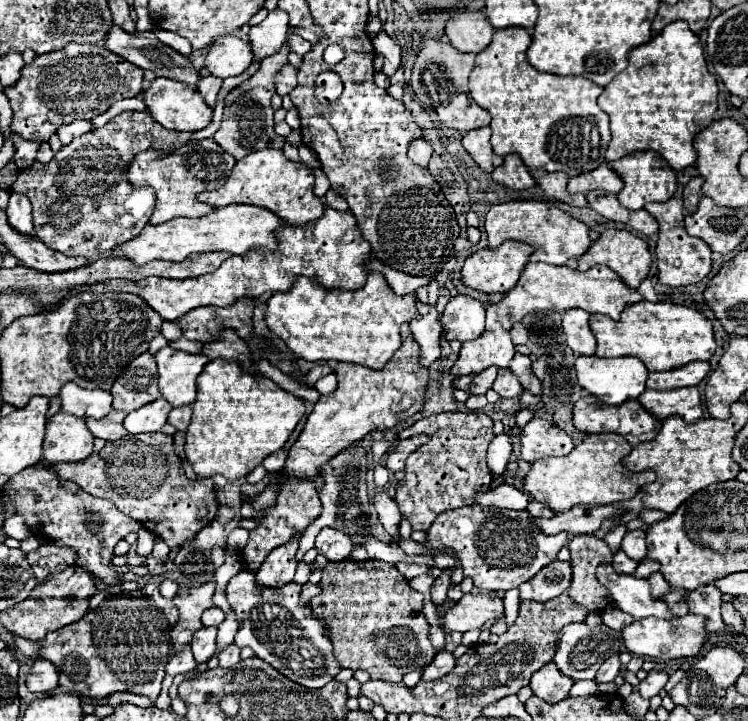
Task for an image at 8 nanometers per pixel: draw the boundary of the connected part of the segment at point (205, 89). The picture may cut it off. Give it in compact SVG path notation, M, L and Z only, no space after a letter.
M212 75L202 77L202 81L198 83L198 91L202 93L202 99L210 105L210 109L214 109L214 105L216 105L216 93L218 93L220 85L222 85L222 79L212 77Z

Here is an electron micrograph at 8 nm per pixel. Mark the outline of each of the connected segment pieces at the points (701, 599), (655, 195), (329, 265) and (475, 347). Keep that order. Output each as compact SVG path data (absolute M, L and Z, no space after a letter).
M702 585L686 593L686 601L690 605L690 613L706 617L706 629L710 633L726 631L726 623L722 621L722 615L720 615L722 593L718 591L716 585Z
M638 151L630 153L618 161L612 161L610 167L622 177L624 187L618 193L618 201L626 209L642 209L650 201L668 201L676 191L676 173L670 169L670 165L654 151Z
M326 207L324 217L303 227L280 226L276 231L278 237L278 253L260 253L252 251L246 255L228 257L214 273L206 273L194 279L162 279L162 277L146 277L142 281L126 281L114 279L110 283L98 283L90 287L80 287L78 291L128 291L140 295L162 319L174 321L194 307L200 305L216 305L216 307L232 307L240 297L260 297L264 291L290 291L294 281L302 275L318 281L326 289L360 289L366 283L368 271L362 267L366 255L370 255L370 243L358 231L356 219L350 211L338 213L332 207Z
M528 263L522 271L522 277L518 279L518 285L510 289L498 303L486 305L486 331L478 339L470 343L462 343L458 361L454 363L450 373L458 377L458 375L480 373L490 365L508 367L516 353L514 343L510 339L510 329L516 321L520 321L528 313L542 311L542 309L566 311L578 307L588 313L602 313L602 315L610 315L612 319L620 319L622 309L638 301L642 301L638 291L628 289L622 281L618 281L618 275L608 267L594 265L588 271L578 271L578 269L556 267L546 263Z

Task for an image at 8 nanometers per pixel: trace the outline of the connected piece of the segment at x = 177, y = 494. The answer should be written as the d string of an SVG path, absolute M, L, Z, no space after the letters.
M162 432L128 434L122 441L110 441L100 451L94 451L90 459L84 459L80 463L54 463L50 465L60 479L72 479L76 481L84 491L112 501L122 513L136 519L142 527L150 529L152 533L166 539L168 547L180 547L184 539L192 539L202 527L206 527L210 521L216 519L218 501L212 481L190 481L184 473L182 459L174 453L172 437Z

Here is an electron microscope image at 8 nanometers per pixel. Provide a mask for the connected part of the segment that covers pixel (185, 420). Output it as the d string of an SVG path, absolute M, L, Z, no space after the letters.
M188 405L172 409L168 415L168 423L174 425L178 431L186 431L190 425L190 419L192 419L192 409Z

